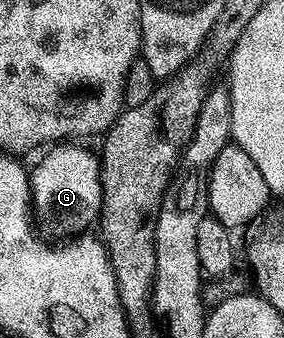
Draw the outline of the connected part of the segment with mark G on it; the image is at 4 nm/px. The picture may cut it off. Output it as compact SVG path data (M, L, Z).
M56 143L47 150L48 154L41 159L36 165L36 170L33 168L30 173L30 209L34 214L35 220L38 222L40 220L40 225L49 233L52 237L70 237L66 239L76 239L79 233L84 233L88 228L95 226L97 224L98 218L100 216L100 204L102 203L102 183L100 182L100 162L98 160L97 154L95 152L91 153L88 149L83 149L83 144L80 143Z

